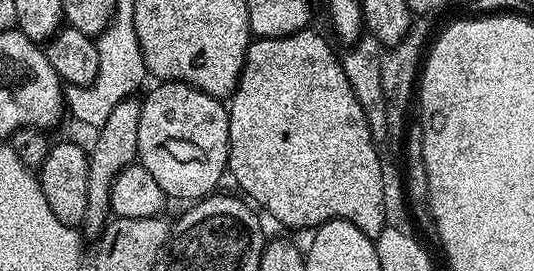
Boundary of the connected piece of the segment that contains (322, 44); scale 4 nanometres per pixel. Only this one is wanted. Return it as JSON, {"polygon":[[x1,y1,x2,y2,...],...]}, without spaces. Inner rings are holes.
{"polygon":[[307,27,282,37,259,37,251,40,246,52,246,62,238,77,238,86,234,88,234,96,228,101,230,114,228,173,229,176,234,176,235,183,243,189,241,192,259,210,267,209,282,225,291,225,294,229,302,229,305,225,310,225,309,227,323,225,325,221,347,221,360,231,364,231,364,235,376,239,380,235,380,231,388,224,388,218,386,218,386,181,382,178,382,161,378,158,379,146,375,142,374,134,370,131,366,113,362,110,361,103,356,99,356,95,348,83,348,75,344,71,339,54,334,54,333,47,320,34,313,33,312,30,313,28]]}

